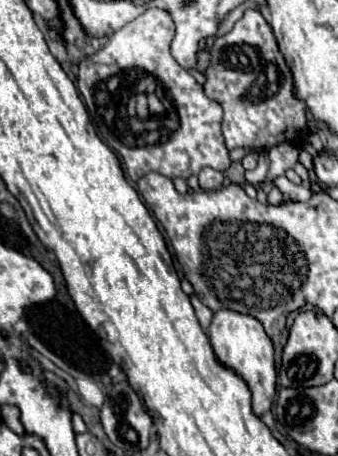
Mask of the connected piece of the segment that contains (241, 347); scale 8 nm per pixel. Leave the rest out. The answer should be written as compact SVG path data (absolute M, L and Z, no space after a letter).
M221 309L213 315L211 327L209 327L209 341L215 351L217 361L221 365L233 369L247 383L247 387L253 395L253 413L257 417L269 413L273 399L275 399L277 371L275 371L275 363L273 363L273 343L271 343L269 335L265 333L263 325L249 315Z

